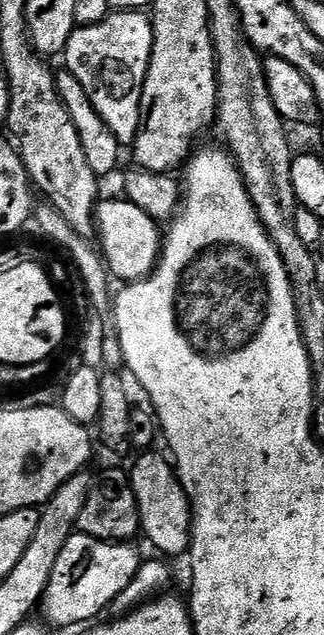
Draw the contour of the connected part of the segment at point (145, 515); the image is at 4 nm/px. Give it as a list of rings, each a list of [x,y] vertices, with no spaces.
[[[145,451],[131,468],[131,480],[135,499],[139,507],[141,533],[161,553],[188,554],[189,540],[193,537],[193,515],[189,497],[185,493],[181,481],[177,478],[177,470],[164,452]]]

